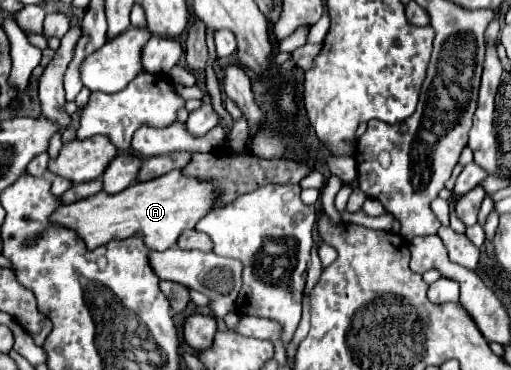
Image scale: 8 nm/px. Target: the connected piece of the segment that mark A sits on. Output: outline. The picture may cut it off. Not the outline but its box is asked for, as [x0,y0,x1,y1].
[50,170,214,250]

